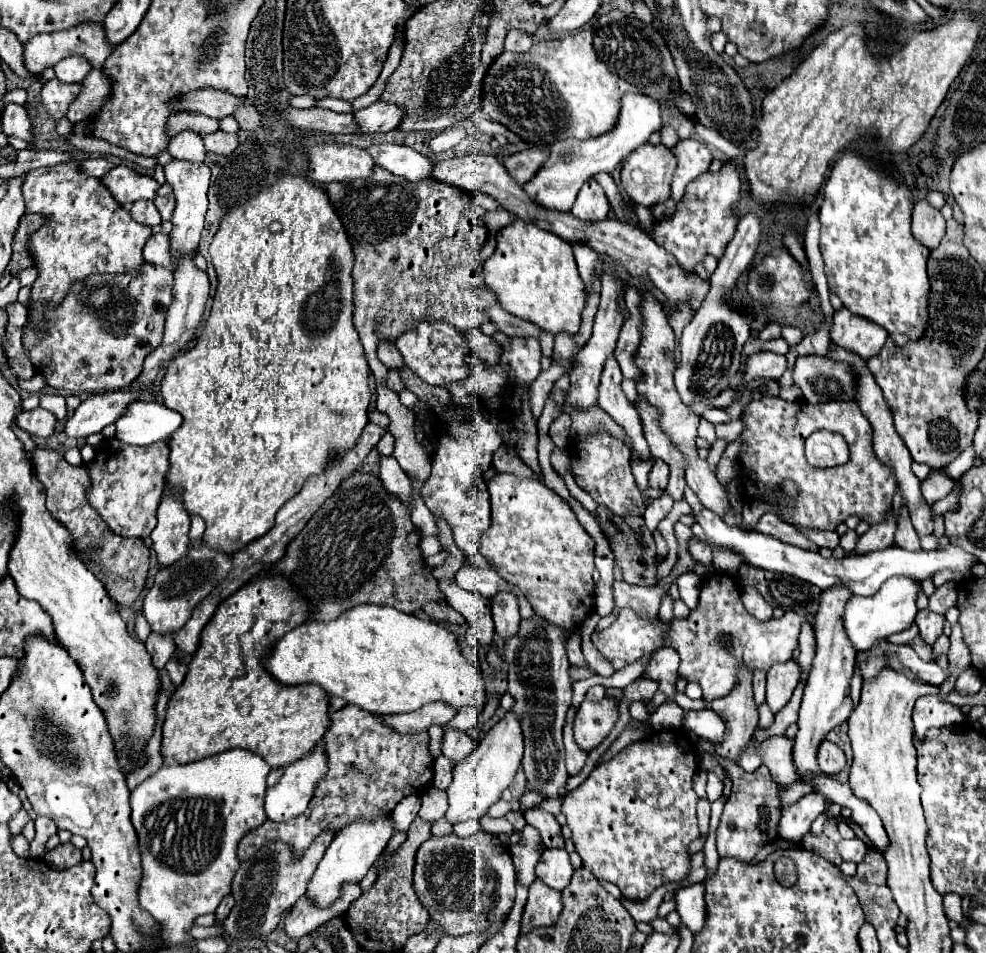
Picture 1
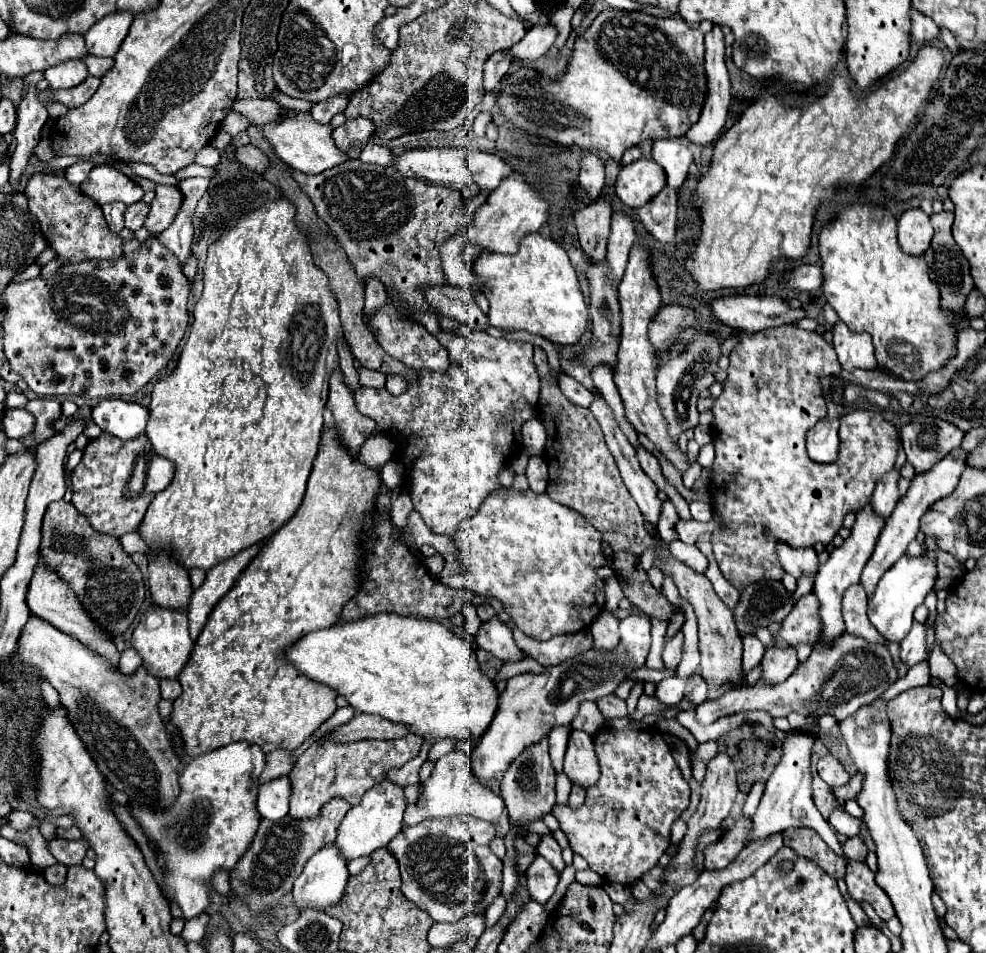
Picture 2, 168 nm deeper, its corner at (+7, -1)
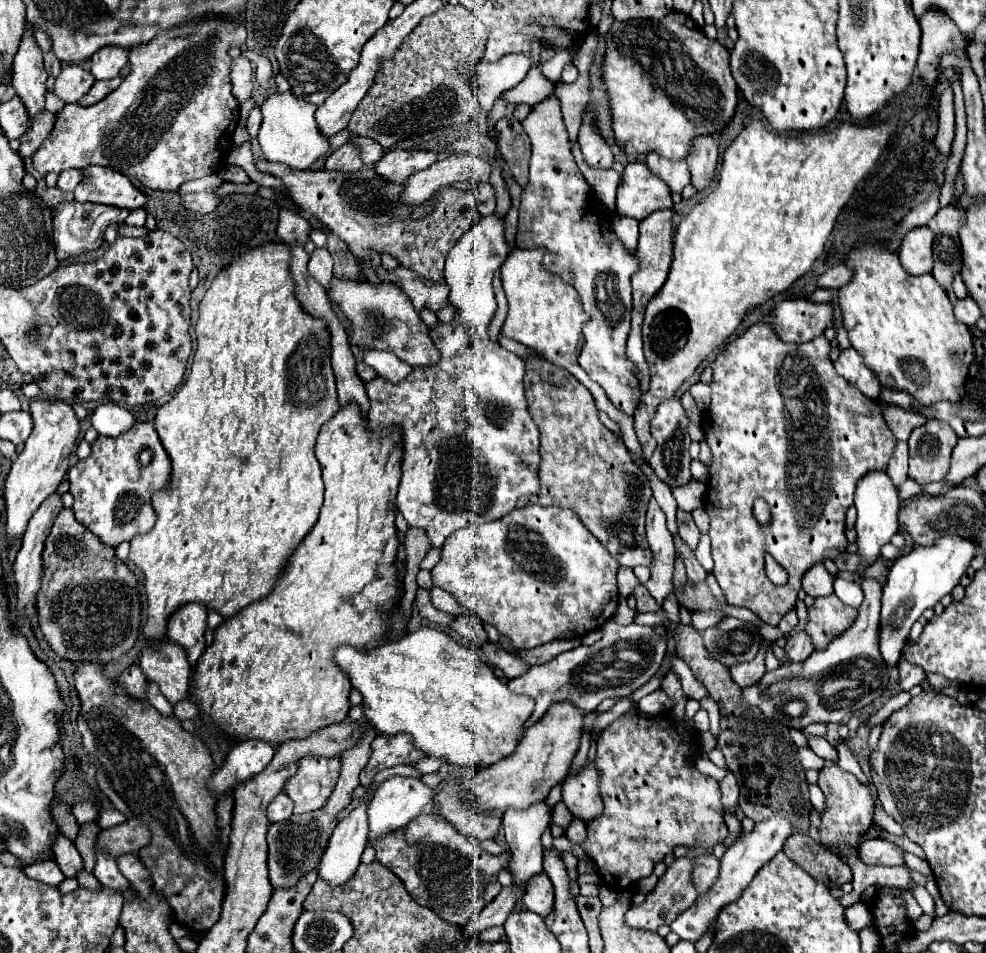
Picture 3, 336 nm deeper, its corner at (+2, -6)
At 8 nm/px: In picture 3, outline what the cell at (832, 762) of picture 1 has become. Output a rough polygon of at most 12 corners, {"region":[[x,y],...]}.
{"region":[[840,766],[822,768],[822,844],[858,848],[868,832],[870,790]]}

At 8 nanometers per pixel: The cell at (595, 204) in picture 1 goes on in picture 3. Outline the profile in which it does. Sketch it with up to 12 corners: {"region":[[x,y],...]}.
{"region":[[590,116],[580,126],[584,160],[598,170],[612,168],[612,152],[592,130]]}

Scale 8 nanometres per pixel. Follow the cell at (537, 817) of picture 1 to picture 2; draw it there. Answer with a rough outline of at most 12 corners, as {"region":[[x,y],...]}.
{"region":[[553,835],[541,837],[537,855],[555,867],[557,873],[565,869],[561,847]]}

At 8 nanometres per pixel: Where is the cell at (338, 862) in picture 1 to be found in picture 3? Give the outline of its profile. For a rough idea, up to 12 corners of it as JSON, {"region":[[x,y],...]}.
{"region":[[392,776],[368,804],[368,846],[422,814],[432,790]]}

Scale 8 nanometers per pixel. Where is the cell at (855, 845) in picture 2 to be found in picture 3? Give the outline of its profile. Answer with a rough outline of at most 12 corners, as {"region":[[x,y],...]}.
{"region":[[872,838],[860,844],[868,866],[900,866],[902,852],[892,842]]}

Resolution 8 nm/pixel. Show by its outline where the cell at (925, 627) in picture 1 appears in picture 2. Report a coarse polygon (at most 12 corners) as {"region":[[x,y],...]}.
{"region":[[913,621],[899,655],[907,667],[925,659],[925,625]]}

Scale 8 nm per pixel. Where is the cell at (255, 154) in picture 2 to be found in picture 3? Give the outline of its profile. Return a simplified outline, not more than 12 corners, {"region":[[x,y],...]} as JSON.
{"region":[[258,160],[356,258],[390,254],[432,282],[480,218],[444,186],[414,220],[374,168],[296,172]]}

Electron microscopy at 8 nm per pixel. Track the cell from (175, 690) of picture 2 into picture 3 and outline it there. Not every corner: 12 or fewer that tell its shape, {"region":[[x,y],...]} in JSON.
{"region":[[190,698],[174,704],[174,716],[188,720],[196,716],[196,704]]}

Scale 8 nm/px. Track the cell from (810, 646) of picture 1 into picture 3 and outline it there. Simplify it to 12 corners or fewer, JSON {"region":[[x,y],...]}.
{"region":[[808,736],[808,746],[820,756],[836,760],[836,750],[826,738]]}

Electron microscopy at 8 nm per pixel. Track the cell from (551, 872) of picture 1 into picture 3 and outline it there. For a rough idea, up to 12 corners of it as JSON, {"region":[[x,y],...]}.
{"region":[[540,872],[532,876],[524,906],[540,916],[554,908],[554,886]]}

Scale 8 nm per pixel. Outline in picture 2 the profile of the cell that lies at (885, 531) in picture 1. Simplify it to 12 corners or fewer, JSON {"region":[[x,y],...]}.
{"region":[[891,469],[875,487],[871,505],[883,517],[901,499],[899,469]]}

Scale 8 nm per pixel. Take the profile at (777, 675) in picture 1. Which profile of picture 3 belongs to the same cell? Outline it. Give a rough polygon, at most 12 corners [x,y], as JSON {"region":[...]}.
{"region":[[804,632],[788,636],[786,658],[790,664],[804,662],[812,642]]}

